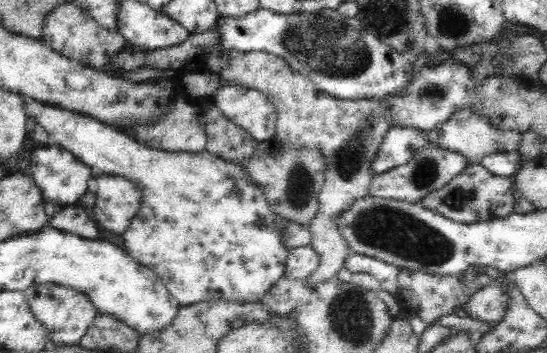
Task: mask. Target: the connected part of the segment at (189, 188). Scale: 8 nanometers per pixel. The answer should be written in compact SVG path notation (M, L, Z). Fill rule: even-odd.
M24 99L24 111L26 117L33 116L35 120L45 128L47 133L51 134L51 139L48 144L57 145L67 149L73 153L73 156L80 160L83 164L90 168L91 176L97 177L101 174L109 174L125 177L127 180L134 182L141 189L141 202L138 213L131 221L128 229L120 236L121 245L124 251L139 264L145 265L147 268L156 272L156 275L162 280L162 283L167 287L167 290L179 301L182 306L190 304L202 303L205 301L225 300L229 302L257 302L260 301L266 292L283 277L285 270L285 258L287 258L287 249L283 247L283 243L279 241L279 224L286 222L281 216L271 213L267 199L263 197L263 191L253 183L249 176L245 175L243 165L225 161L213 153L206 150L200 153L189 152L165 152L161 149L153 149L141 144L135 139L129 138L122 131L112 126L103 124L101 121L93 120L93 117L82 115L73 111L68 111L62 108L55 108L53 105L45 105L33 99Z

